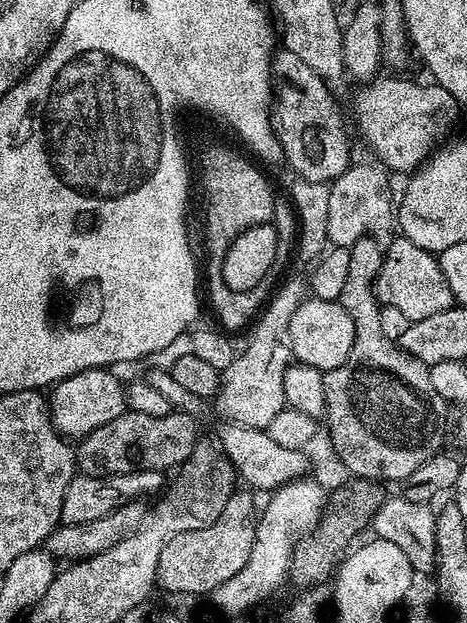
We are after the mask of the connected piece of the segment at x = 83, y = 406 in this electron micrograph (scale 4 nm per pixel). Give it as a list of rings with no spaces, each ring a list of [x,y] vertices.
[[[106,368],[76,372],[55,382],[49,391],[48,401],[54,429],[70,440],[85,438],[93,430],[100,428],[100,424],[108,424],[108,420],[116,420],[116,416],[125,414],[128,410],[123,379]]]

